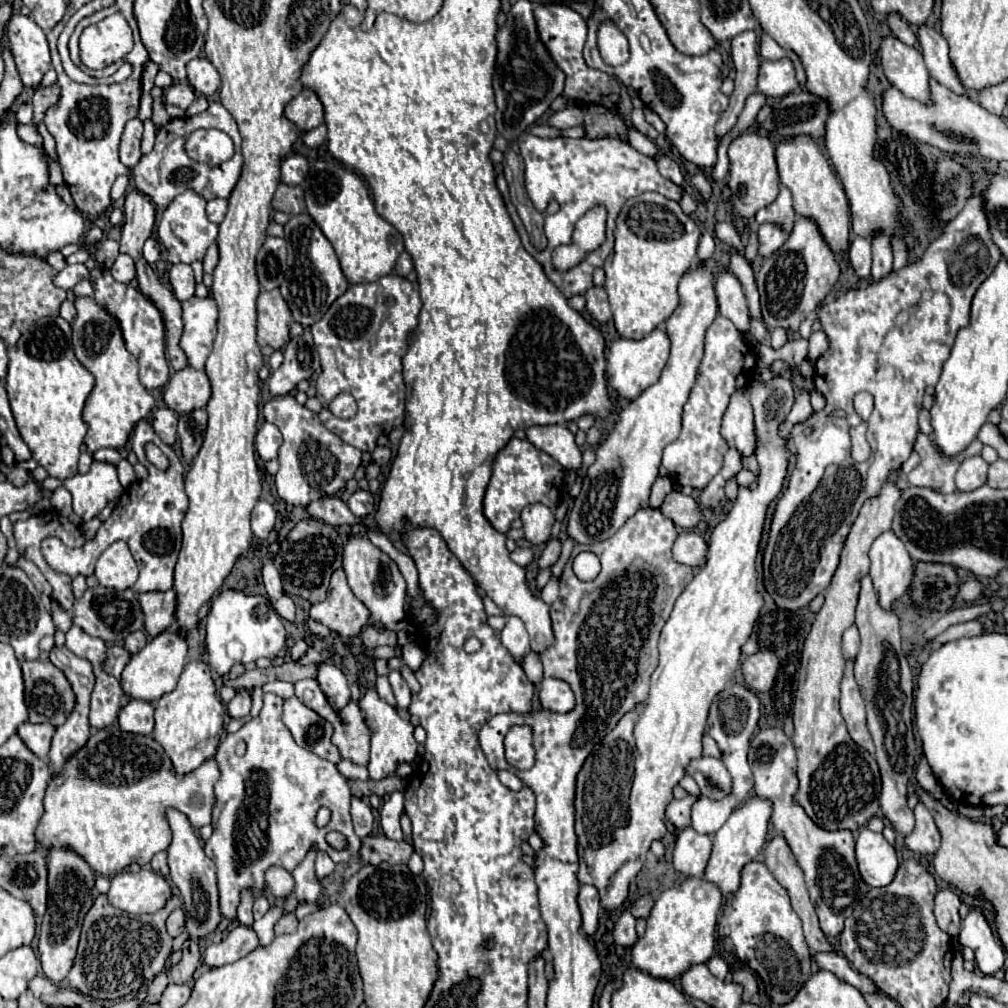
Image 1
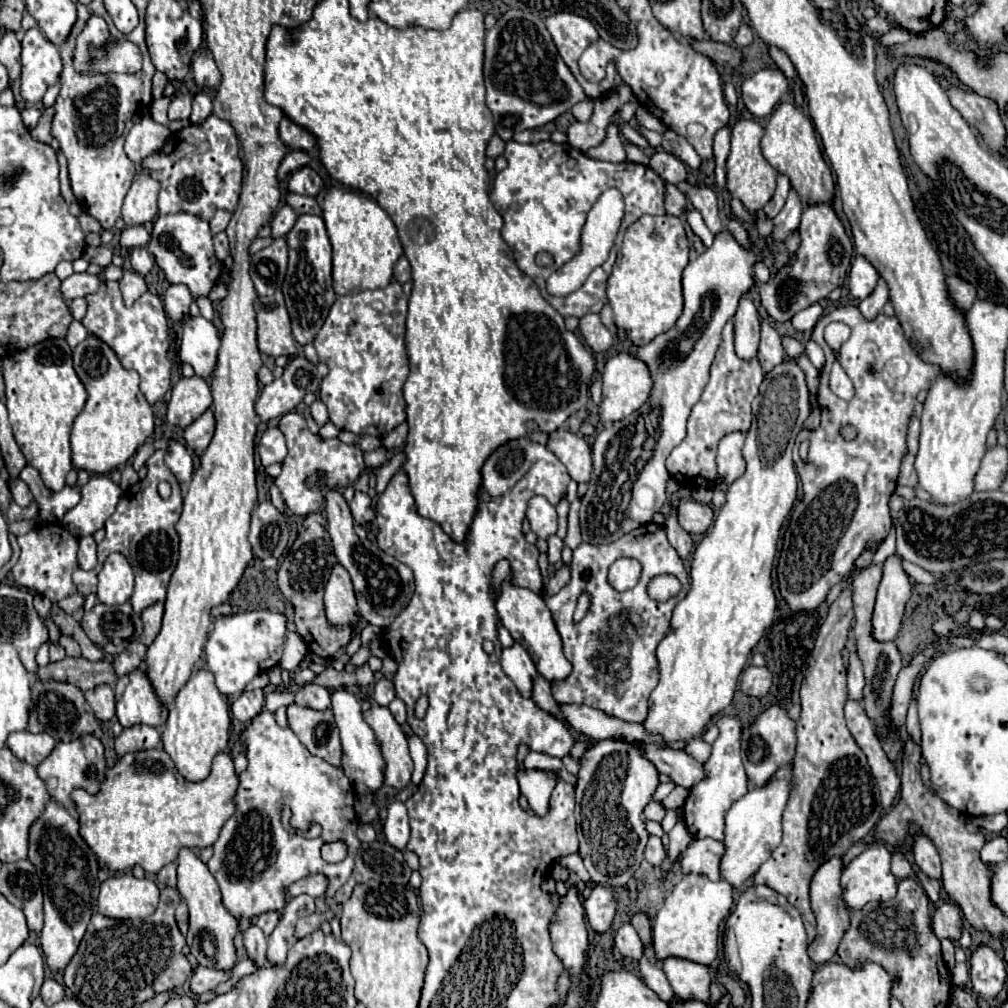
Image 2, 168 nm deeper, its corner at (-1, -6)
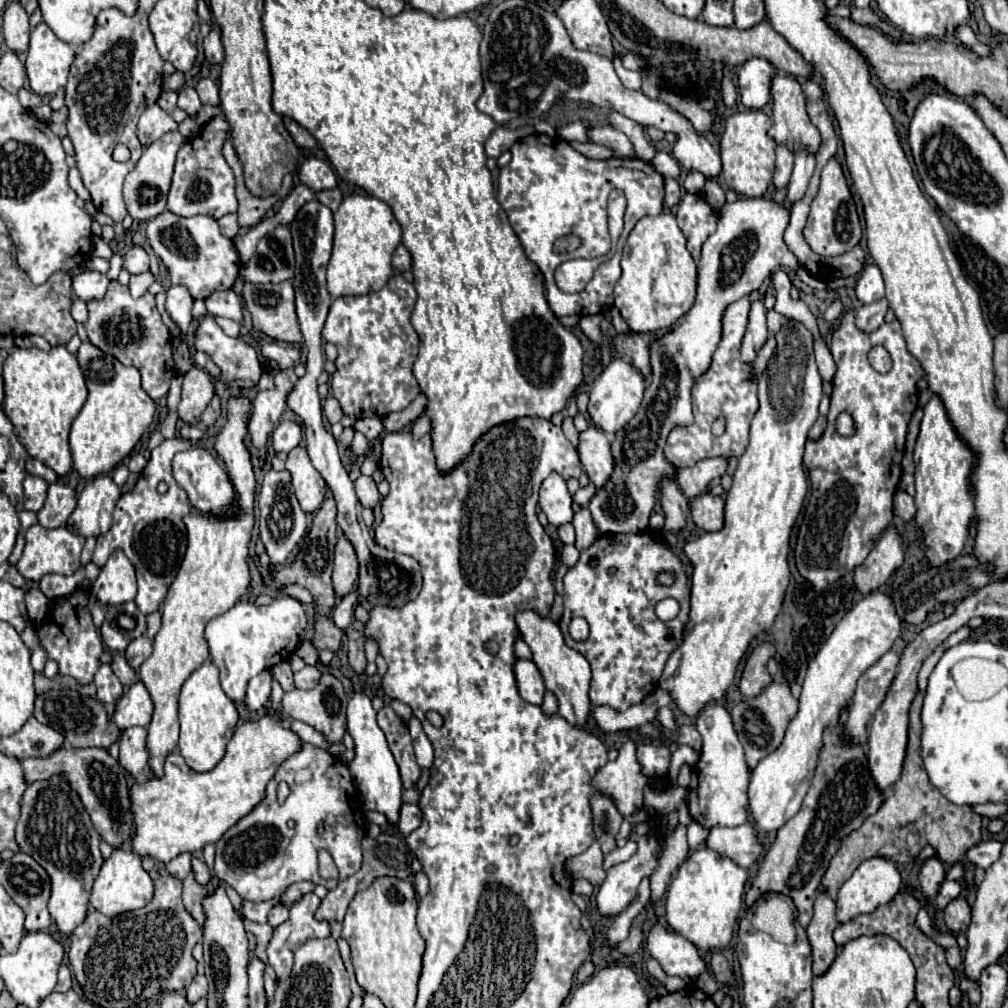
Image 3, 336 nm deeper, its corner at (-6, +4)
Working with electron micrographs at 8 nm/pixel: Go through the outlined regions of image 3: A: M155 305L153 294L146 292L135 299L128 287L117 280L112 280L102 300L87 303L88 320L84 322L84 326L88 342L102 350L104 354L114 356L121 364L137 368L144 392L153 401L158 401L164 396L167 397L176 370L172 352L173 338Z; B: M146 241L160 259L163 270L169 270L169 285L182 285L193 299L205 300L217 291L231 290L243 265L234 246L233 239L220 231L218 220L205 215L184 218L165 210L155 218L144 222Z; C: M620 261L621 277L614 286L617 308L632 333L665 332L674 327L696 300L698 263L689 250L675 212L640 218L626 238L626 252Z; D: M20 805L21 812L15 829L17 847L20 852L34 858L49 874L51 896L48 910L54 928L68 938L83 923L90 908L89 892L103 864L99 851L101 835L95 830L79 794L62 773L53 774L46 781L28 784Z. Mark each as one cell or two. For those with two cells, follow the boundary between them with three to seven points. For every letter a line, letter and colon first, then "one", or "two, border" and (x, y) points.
A: one
B: one
C: one
D: one

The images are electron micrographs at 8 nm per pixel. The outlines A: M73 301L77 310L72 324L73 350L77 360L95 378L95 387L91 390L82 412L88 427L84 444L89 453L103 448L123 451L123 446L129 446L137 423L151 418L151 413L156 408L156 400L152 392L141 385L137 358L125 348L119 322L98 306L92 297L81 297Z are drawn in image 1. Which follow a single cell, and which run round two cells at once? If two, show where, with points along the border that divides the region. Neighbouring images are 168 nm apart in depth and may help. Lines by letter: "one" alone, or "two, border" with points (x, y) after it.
A: one

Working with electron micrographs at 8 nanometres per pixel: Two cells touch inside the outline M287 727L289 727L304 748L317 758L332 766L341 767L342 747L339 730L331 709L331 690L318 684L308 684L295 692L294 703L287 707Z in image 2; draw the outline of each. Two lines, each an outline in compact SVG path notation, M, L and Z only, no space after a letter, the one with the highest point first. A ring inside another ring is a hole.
M310 683L295 692L294 703L312 710L329 710L331 709L331 690Z
M291 703L287 707L287 727L308 752L332 766L341 767L343 753L332 709L312 710Z

